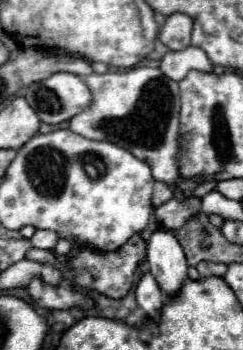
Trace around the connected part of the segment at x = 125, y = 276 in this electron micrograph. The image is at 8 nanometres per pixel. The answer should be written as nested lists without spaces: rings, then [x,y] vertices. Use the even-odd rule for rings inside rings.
[[[135,235],[131,237],[119,251],[113,251],[113,253],[93,253],[93,251],[79,251],[69,265],[61,265],[53,251],[43,251],[43,249],[31,249],[27,253],[27,259],[33,259],[33,261],[41,261],[41,263],[53,263],[57,265],[63,273],[65,273],[65,281],[69,283],[77,283],[85,289],[93,289],[97,293],[103,293],[111,299],[121,299],[129,293],[131,285],[133,285],[133,275],[135,275],[135,267],[139,265],[139,261],[145,257],[145,241],[141,239],[141,235]]]

